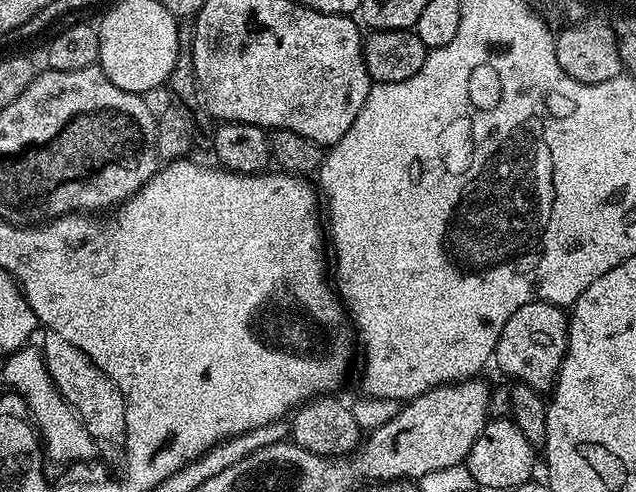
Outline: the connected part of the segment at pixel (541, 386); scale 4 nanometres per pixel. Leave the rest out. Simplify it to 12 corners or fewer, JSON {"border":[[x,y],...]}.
{"border":[[529,301],[493,360],[546,395],[566,358],[563,306]]}

